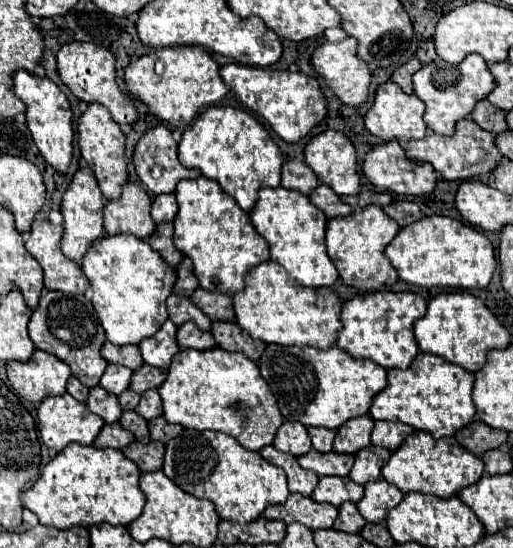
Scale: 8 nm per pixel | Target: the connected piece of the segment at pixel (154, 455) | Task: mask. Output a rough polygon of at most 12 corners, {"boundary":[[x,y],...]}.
{"boundary":[[131,442],[121,450],[141,472],[161,470],[161,442]]}

